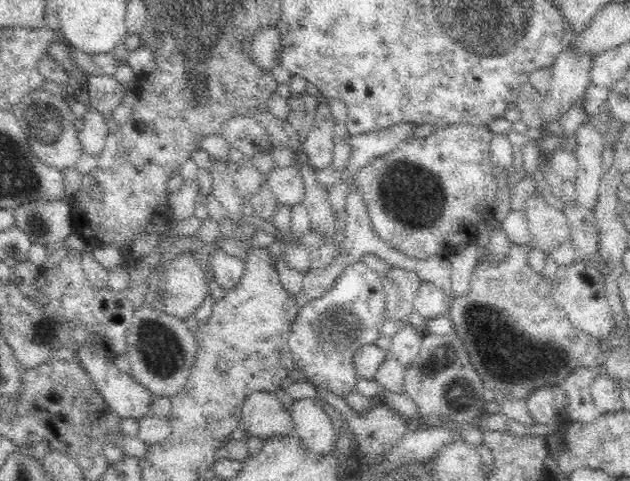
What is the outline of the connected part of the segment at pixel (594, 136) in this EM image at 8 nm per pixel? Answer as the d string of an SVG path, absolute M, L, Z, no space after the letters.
M587 121L577 130L577 152L574 155L579 160L577 171L576 202L579 206L595 211L599 201L601 181L605 174L602 165L602 153L606 142L603 129L594 127Z

